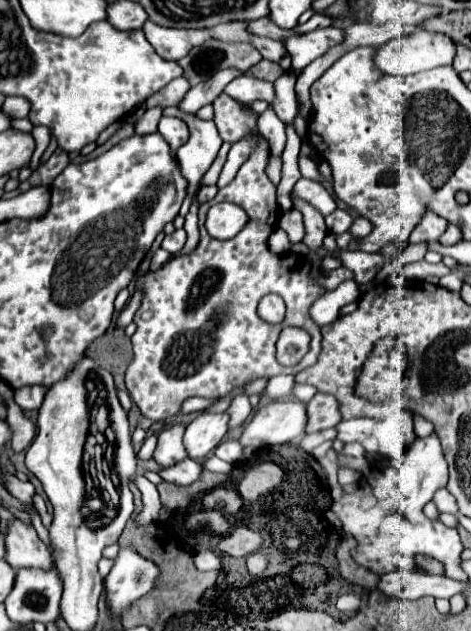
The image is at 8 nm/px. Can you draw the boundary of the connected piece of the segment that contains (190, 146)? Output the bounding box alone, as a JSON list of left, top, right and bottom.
[164,108,222,216]

